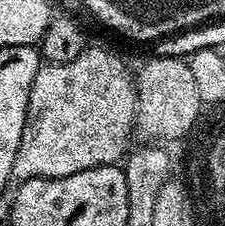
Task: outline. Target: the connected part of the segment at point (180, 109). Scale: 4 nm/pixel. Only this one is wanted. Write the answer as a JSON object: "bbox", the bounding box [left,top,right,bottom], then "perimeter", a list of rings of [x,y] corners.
{"bbox":[135,56,203,140],"perimeter":[[[153,56],[135,76],[137,86],[136,127],[149,134],[159,134],[165,140],[175,139],[179,132],[177,126],[183,120],[193,124],[197,115],[203,111],[199,98],[199,89],[195,86],[195,77],[191,74],[188,59],[179,56]]]}

